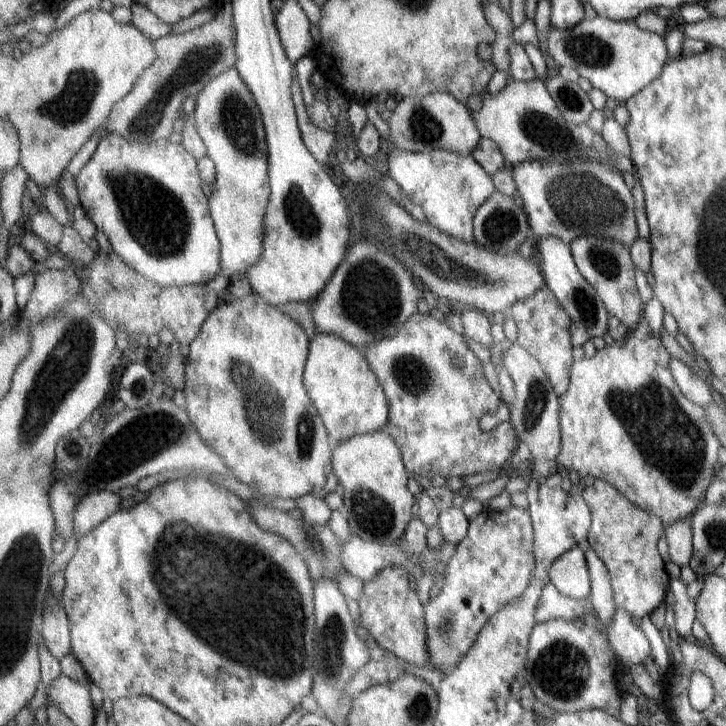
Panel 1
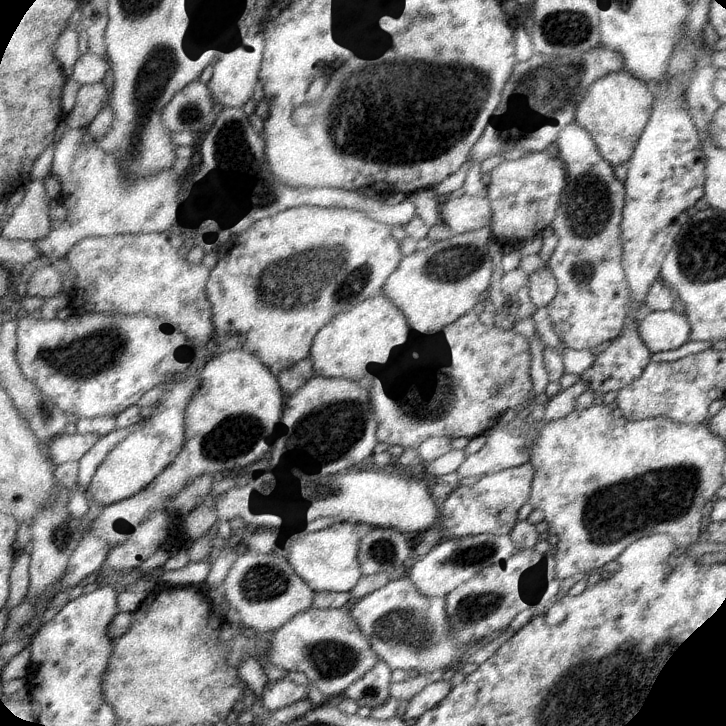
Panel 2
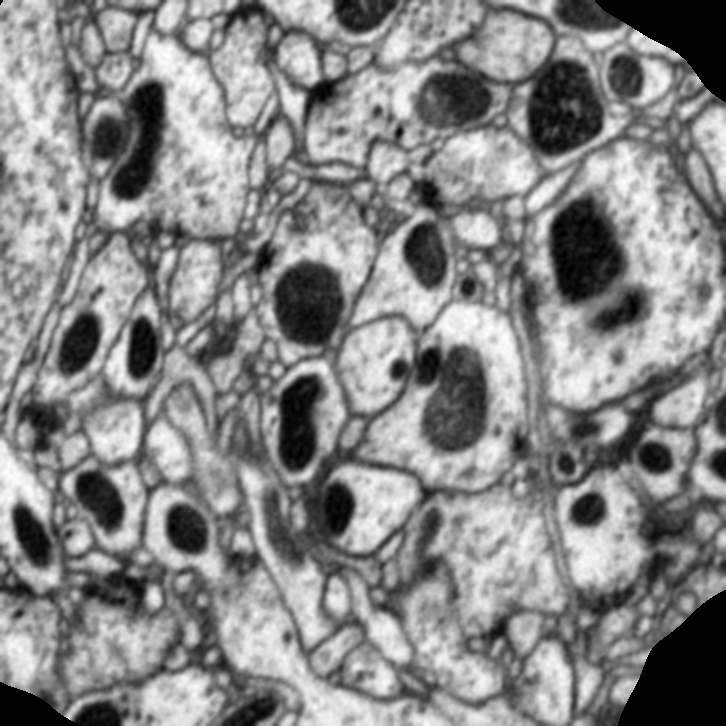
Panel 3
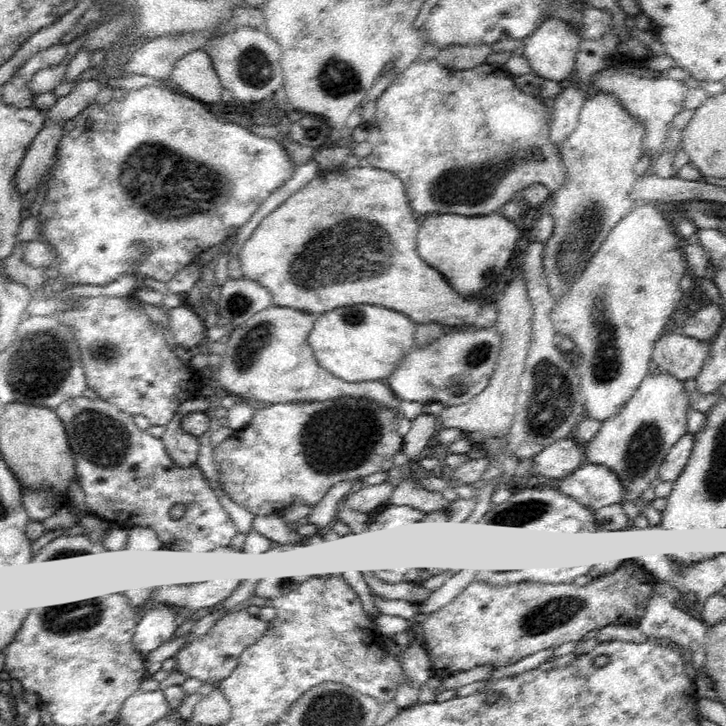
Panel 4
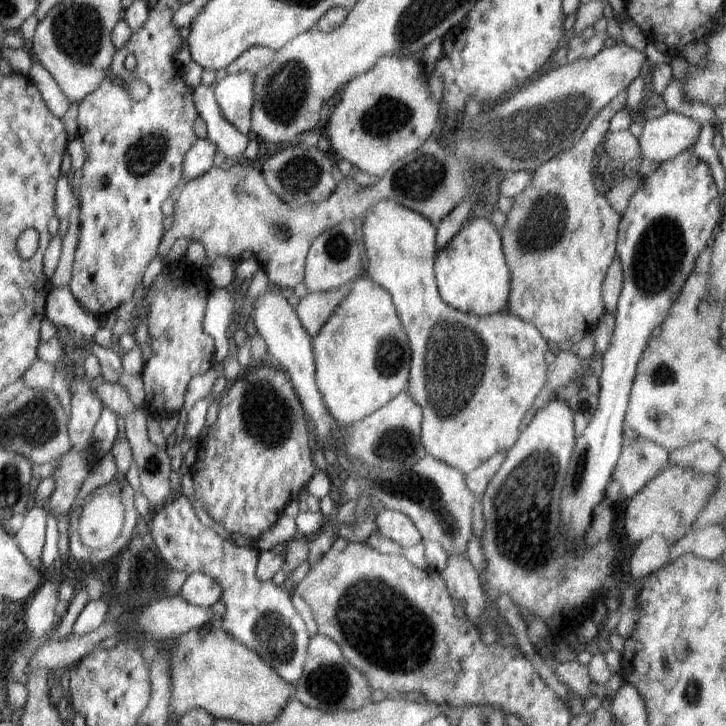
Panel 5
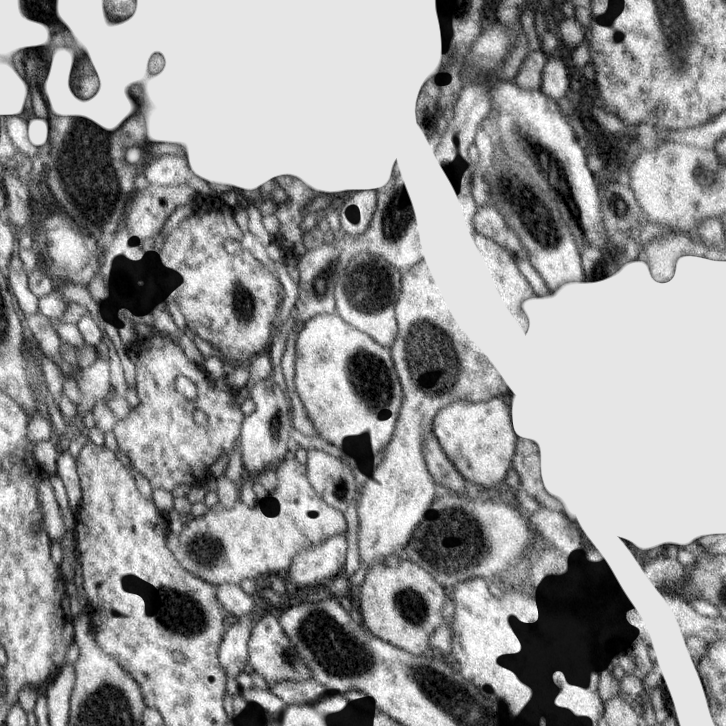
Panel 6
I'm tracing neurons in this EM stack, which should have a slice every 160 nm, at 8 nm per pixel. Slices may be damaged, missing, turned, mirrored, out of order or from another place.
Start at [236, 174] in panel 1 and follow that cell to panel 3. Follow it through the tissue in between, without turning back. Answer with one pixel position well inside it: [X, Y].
[335, 602]

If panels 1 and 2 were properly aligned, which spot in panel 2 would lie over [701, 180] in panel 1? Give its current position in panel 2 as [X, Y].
[514, 716]

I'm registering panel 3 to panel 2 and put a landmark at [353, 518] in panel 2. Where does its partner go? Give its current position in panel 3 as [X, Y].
[217, 416]

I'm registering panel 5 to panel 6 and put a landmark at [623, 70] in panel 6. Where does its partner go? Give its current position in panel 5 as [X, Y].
[642, 612]

